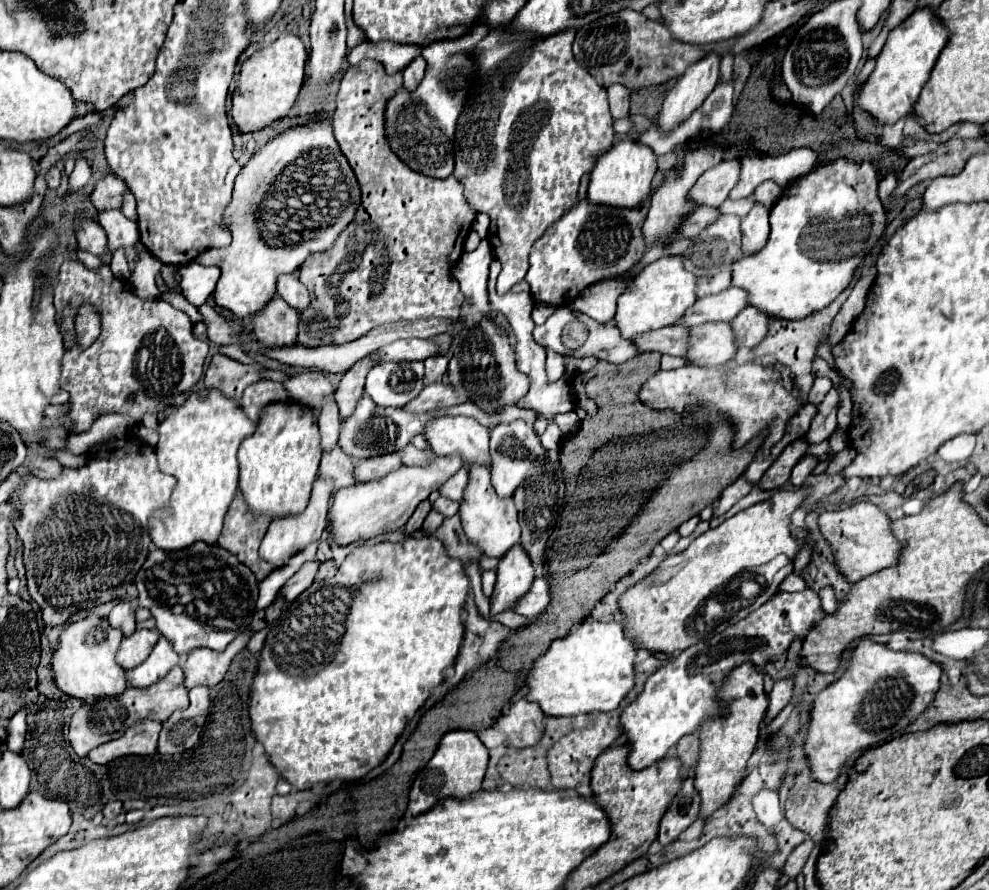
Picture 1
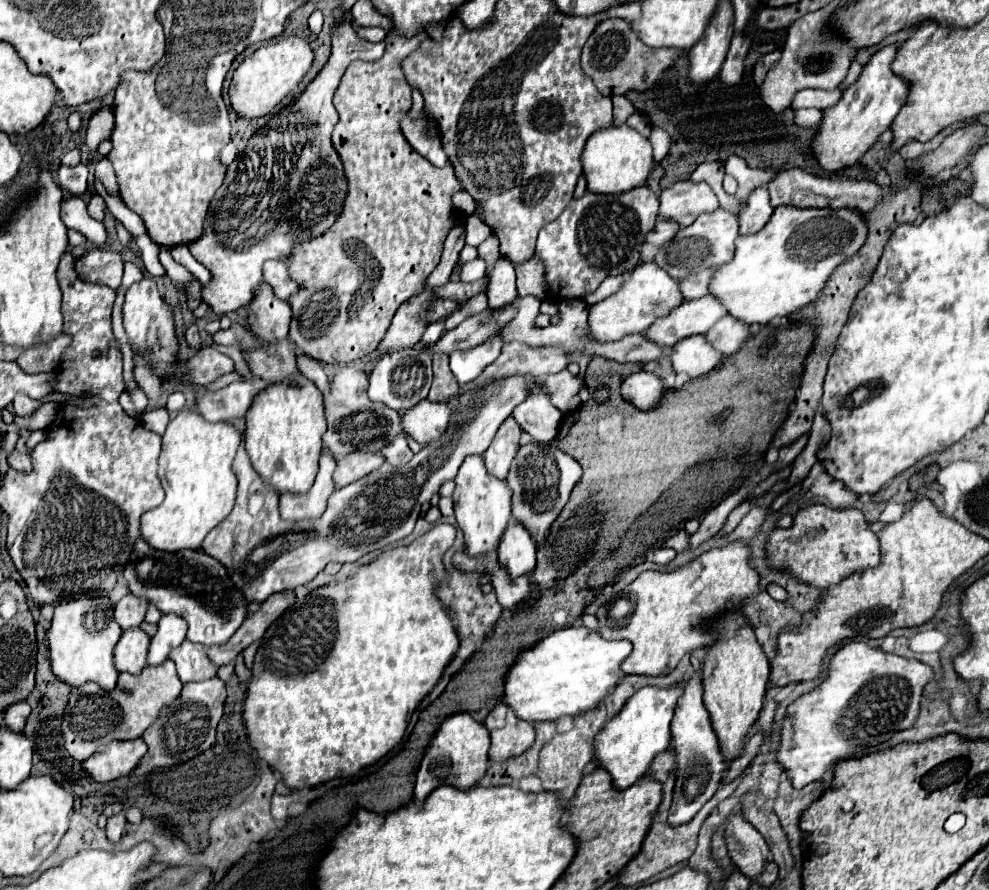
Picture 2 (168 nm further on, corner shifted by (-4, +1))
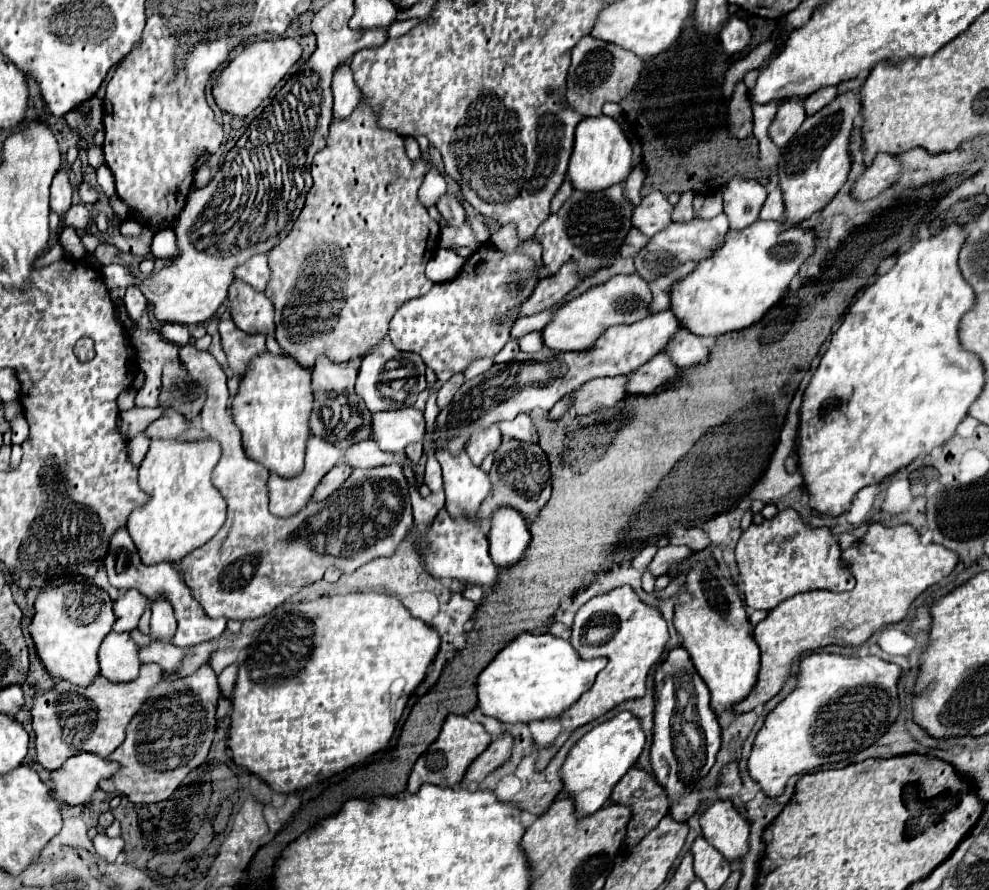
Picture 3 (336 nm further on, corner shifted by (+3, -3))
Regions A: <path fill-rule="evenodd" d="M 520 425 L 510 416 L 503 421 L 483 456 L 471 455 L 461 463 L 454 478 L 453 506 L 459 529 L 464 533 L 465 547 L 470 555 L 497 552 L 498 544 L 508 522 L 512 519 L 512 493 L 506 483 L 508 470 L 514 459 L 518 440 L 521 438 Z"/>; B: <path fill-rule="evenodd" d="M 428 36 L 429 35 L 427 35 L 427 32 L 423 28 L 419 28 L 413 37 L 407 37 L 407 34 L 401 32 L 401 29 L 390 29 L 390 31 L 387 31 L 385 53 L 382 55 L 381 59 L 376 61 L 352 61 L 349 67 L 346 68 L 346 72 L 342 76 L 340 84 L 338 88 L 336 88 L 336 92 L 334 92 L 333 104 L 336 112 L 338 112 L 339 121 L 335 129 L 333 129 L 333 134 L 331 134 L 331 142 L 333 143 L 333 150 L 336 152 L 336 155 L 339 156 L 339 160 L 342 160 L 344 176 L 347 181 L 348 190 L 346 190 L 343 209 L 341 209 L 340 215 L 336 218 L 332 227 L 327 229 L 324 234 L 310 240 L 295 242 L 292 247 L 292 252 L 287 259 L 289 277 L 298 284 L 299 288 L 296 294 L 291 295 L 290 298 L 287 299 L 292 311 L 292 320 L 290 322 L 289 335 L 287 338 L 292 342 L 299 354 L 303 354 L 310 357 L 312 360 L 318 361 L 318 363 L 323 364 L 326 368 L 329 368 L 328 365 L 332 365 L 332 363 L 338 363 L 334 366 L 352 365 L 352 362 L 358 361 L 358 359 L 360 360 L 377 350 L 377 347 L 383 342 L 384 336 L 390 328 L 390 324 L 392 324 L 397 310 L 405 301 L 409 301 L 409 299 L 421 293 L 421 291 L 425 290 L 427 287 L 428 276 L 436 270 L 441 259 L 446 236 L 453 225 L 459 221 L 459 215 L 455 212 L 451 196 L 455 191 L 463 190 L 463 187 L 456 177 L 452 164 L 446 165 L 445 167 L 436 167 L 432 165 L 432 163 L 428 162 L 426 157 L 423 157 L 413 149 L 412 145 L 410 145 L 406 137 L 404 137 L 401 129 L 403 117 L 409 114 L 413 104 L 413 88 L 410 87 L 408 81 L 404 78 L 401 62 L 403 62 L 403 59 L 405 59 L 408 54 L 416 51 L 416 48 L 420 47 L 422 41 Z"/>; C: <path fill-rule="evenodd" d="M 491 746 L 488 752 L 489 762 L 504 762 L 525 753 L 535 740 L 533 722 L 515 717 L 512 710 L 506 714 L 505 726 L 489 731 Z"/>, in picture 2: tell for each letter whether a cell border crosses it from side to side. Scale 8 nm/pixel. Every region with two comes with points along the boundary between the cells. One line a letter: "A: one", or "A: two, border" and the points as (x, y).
A: two, border (483, 456), (485, 468), (504, 480)
B: one
C: one

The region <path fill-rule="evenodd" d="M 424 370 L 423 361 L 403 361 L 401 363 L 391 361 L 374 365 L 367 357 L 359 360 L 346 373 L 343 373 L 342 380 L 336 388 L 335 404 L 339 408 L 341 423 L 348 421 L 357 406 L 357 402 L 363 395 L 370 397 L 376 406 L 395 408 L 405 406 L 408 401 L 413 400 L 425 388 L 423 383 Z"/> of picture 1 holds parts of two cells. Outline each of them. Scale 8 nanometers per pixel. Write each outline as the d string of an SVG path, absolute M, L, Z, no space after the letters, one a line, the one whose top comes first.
M365 357L365 359L356 362L346 373L343 373L342 380L337 385L335 397L341 423L348 421L357 406L357 402L360 401L360 397L365 395L366 375L373 366L375 365L371 360Z
M423 361L380 362L366 375L365 395L376 406L401 408L425 388Z

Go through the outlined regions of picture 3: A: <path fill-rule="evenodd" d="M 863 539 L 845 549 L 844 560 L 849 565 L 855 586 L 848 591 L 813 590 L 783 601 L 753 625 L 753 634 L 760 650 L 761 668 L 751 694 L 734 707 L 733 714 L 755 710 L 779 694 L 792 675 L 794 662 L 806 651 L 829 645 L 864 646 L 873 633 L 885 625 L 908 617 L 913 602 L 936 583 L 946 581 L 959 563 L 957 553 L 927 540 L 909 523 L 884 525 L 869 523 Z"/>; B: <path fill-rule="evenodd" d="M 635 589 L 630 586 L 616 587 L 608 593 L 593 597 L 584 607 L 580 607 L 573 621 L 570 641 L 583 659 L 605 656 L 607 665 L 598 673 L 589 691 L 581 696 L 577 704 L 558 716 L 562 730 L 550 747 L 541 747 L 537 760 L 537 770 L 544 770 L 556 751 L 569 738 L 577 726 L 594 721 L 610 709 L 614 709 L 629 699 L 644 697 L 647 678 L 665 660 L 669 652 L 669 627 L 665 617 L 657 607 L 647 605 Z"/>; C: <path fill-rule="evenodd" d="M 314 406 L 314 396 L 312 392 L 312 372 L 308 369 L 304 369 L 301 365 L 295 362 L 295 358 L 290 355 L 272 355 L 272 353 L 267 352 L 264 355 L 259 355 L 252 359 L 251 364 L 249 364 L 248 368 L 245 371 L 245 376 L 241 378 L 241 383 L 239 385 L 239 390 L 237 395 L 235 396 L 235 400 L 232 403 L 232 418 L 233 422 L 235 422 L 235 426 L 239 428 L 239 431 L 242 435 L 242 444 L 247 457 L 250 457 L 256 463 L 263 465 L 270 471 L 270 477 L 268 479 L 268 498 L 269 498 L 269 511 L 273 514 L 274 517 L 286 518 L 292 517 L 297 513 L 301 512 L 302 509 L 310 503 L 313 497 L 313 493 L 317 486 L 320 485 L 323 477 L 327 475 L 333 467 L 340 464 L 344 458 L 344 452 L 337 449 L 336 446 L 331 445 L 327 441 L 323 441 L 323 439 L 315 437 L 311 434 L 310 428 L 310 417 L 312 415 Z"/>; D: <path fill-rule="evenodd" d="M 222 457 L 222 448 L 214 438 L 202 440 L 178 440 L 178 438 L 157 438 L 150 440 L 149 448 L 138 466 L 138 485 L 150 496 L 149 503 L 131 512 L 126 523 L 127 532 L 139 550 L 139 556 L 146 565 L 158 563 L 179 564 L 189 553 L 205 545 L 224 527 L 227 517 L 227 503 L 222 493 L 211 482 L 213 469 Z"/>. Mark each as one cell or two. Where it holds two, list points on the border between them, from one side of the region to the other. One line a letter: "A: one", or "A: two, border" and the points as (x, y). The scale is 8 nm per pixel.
A: one
B: one
C: two, border (310, 433), (306, 440), (301, 471), (289, 478), (281, 477), (275, 472), (270, 473)
D: one

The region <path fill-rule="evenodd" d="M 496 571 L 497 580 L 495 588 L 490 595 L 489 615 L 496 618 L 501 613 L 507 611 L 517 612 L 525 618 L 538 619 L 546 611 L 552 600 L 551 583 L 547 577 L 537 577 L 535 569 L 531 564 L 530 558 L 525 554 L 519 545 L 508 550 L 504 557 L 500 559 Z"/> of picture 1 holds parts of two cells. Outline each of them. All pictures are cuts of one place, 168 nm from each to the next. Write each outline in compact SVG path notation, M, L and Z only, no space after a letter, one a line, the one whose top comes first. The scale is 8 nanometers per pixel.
M519 545L504 554L495 571L497 580L489 597L489 615L494 618L501 613L514 611L520 600L527 597L536 577L530 558Z
M535 577L531 590L527 597L520 600L513 612L524 616L525 618L538 619L546 611L552 600L551 583L547 577Z

